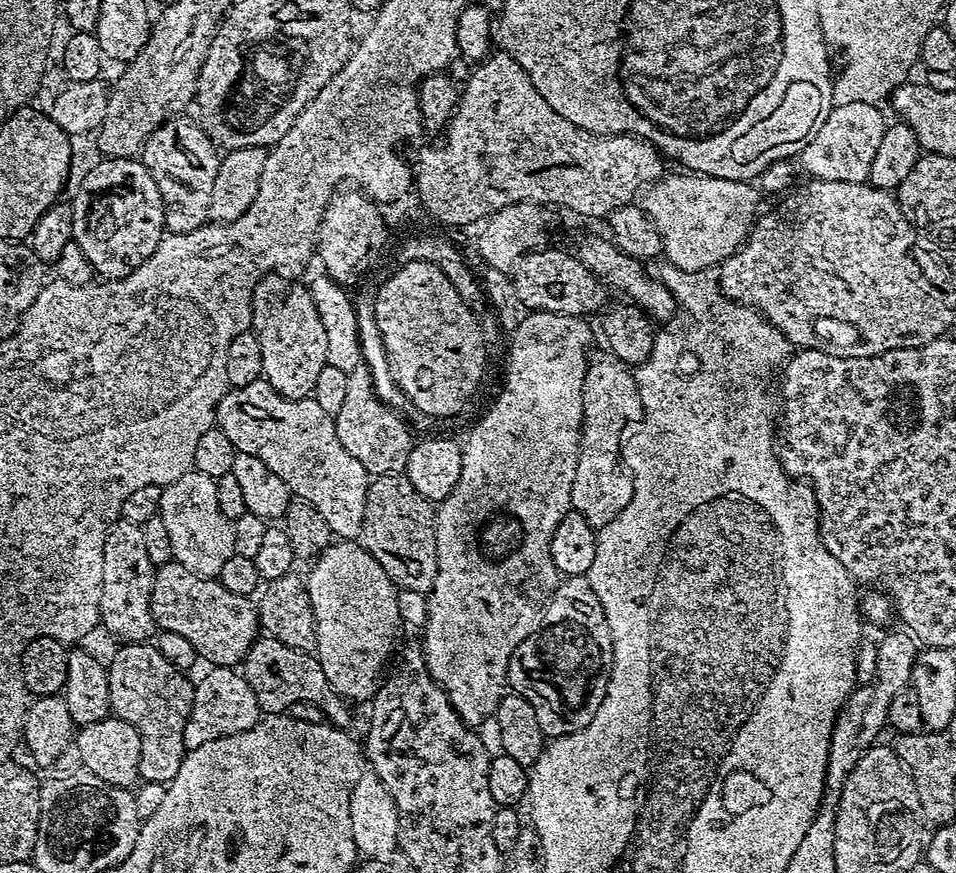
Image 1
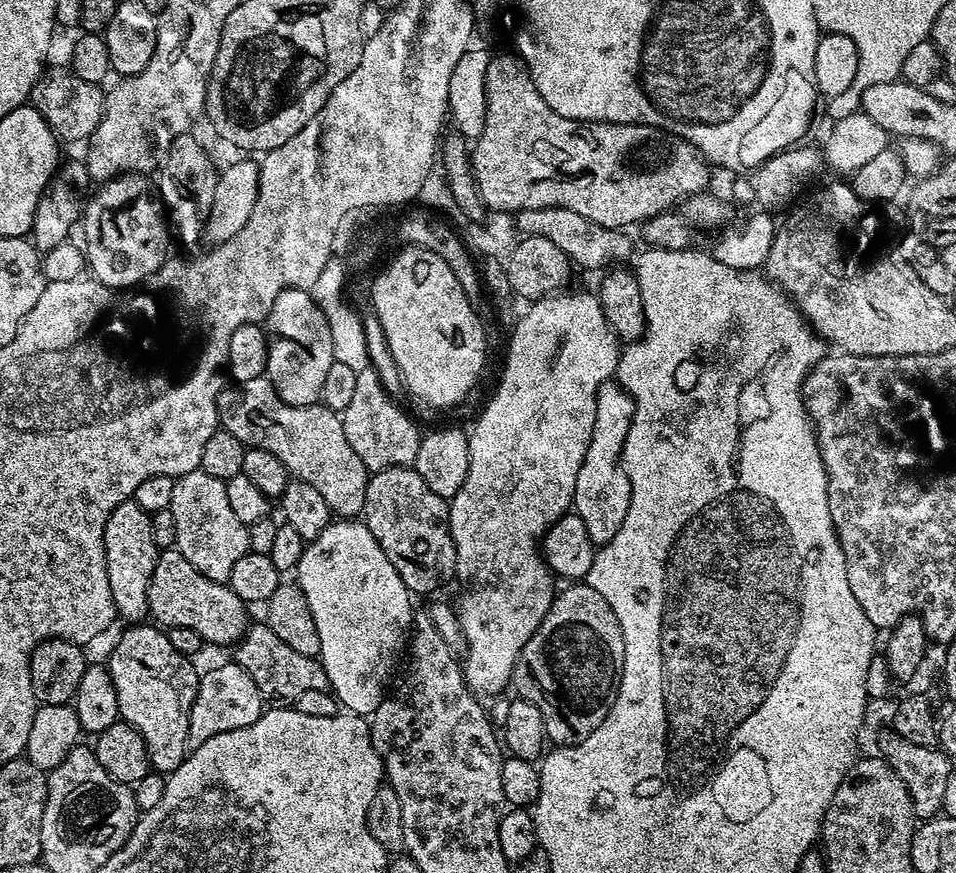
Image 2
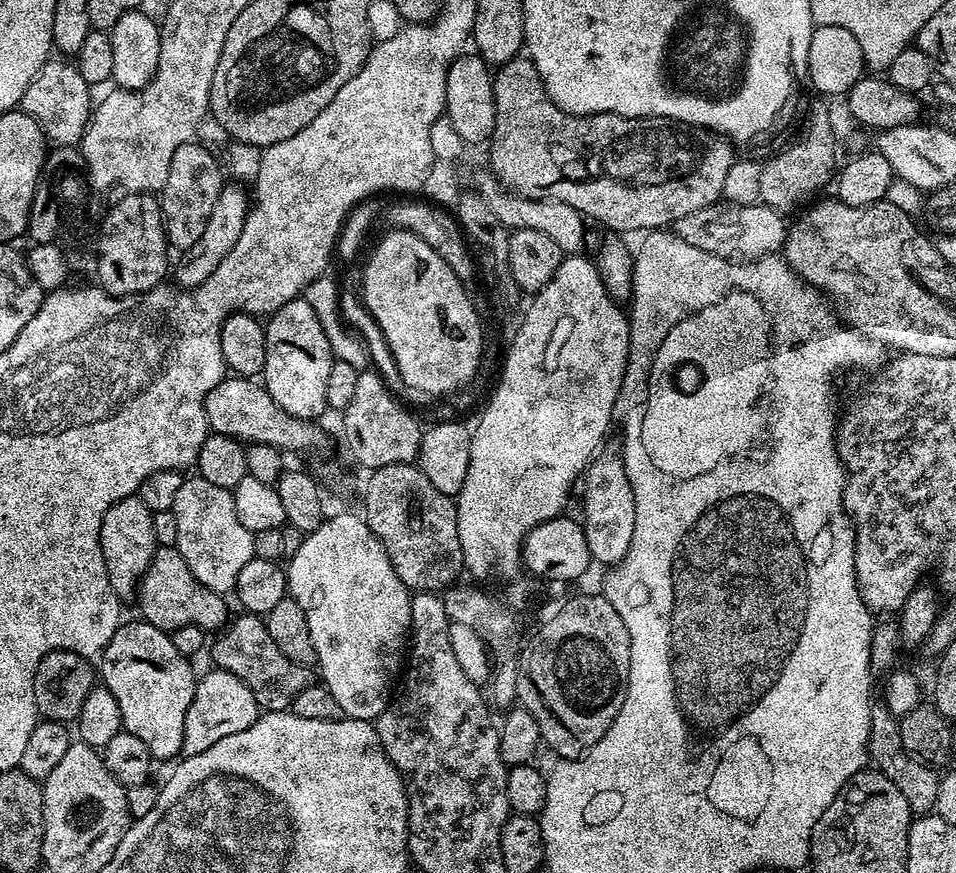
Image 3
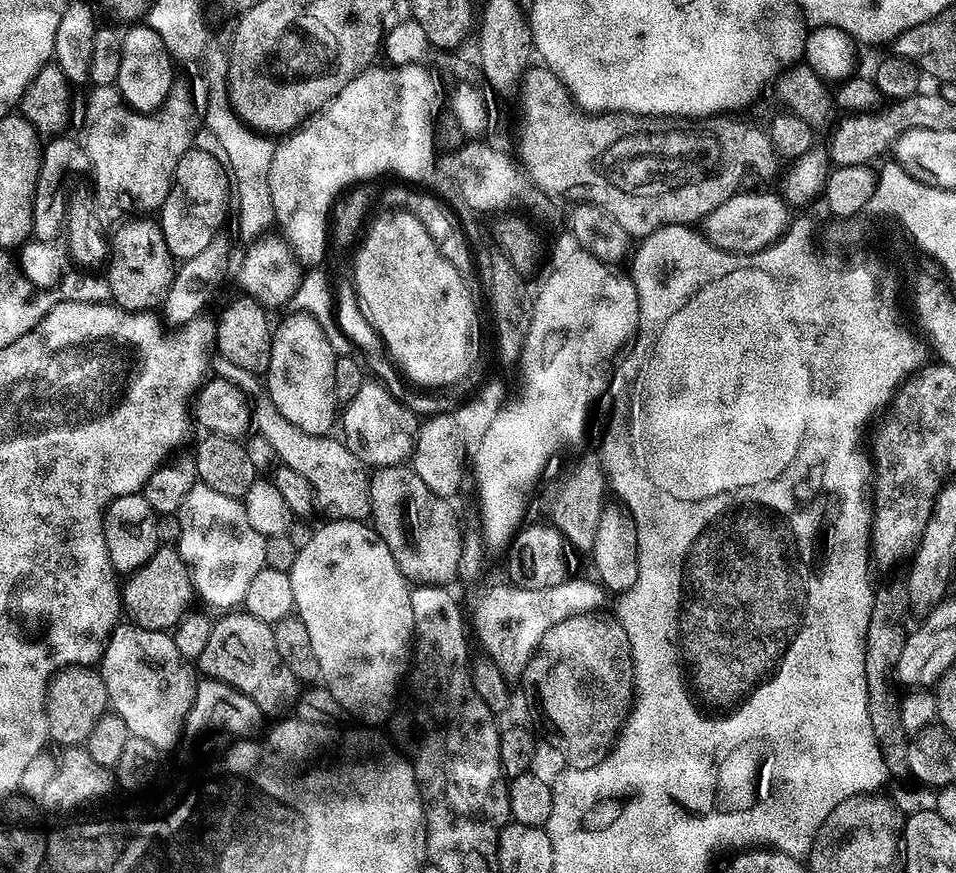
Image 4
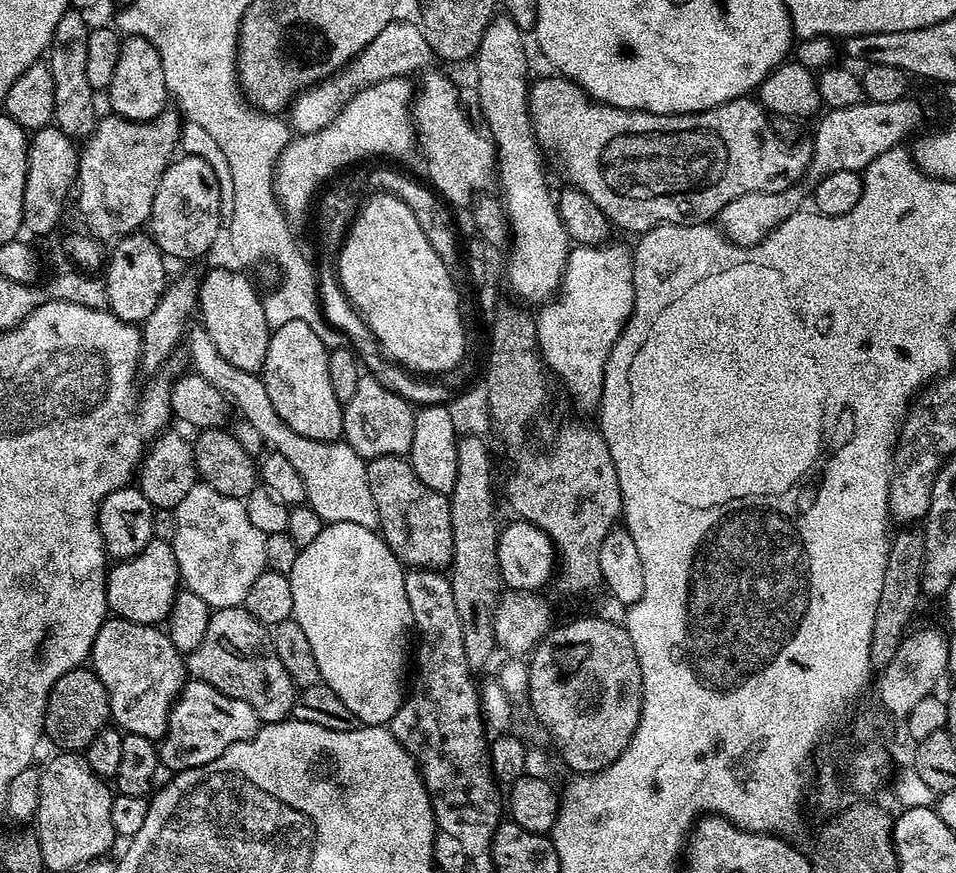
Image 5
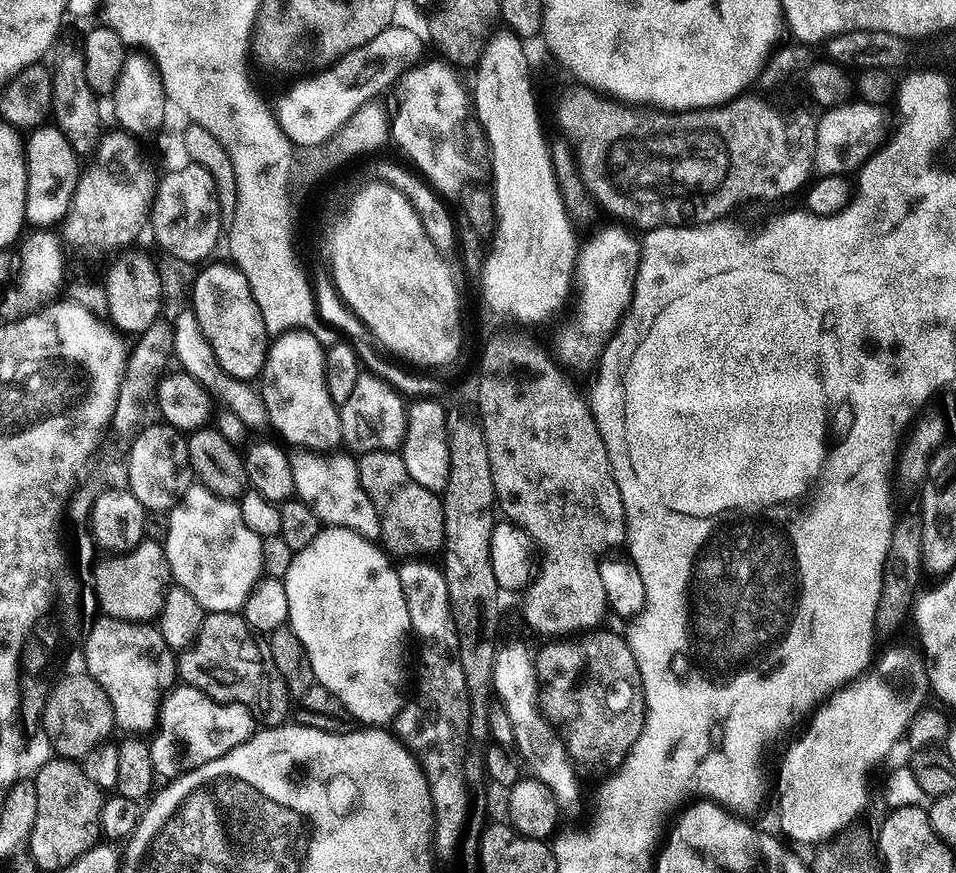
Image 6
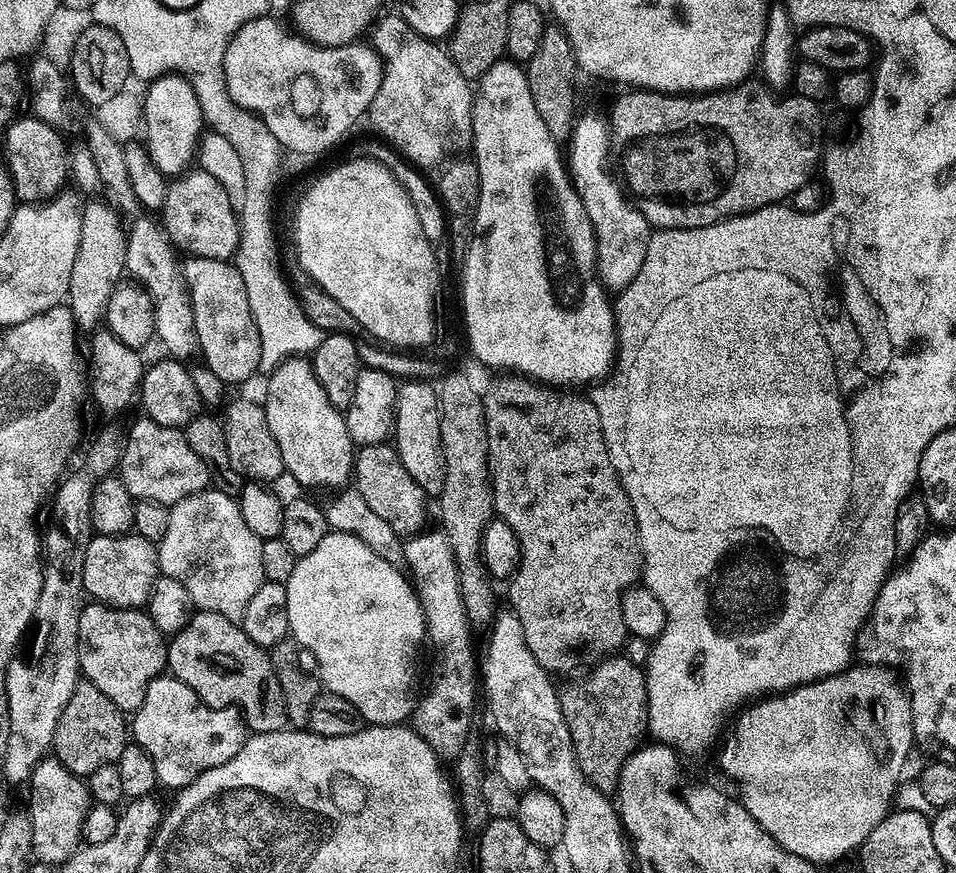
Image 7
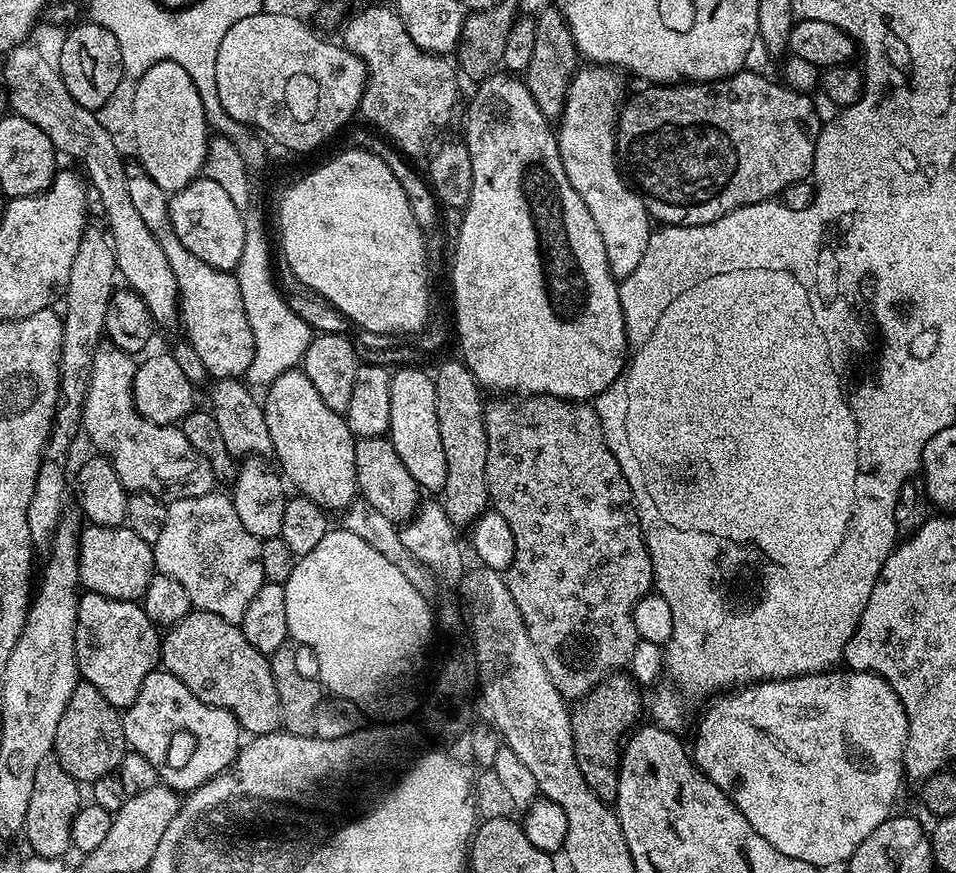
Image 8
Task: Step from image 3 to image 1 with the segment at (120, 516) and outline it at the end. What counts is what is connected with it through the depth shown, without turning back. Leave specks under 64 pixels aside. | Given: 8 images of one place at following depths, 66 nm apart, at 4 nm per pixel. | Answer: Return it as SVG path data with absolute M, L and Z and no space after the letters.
M121 518L109 527L102 568L100 614L103 627L108 627L117 636L117 641L139 644L153 639L158 628L152 613L156 569L157 565L150 562L150 550L141 525Z

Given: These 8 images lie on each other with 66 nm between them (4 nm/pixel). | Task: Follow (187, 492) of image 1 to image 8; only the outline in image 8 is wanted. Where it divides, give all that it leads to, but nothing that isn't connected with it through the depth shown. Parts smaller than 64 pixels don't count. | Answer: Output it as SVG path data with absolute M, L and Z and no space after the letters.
M213 490L202 494L201 496L182 496L173 499L168 504L168 513L166 514L166 527L162 530L162 535L158 538L158 542L154 546L154 555L156 557L155 571L166 574L170 578L174 578L183 588L186 594L190 594L190 602L193 609L209 612L210 614L218 614L218 618L226 618L226 622L231 624L239 624L244 617L246 606L250 606L250 598L254 598L254 594L258 594L258 590L266 583L262 574L262 550L260 549L260 541L254 534L250 534L250 530L246 530L246 526L242 526L242 521L238 518L238 510L234 510L231 495L224 496L219 490Z

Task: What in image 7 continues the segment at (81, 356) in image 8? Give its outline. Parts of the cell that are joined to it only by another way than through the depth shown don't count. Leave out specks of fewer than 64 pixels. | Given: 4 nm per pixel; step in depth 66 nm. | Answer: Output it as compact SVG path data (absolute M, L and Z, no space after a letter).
M101 200L83 205L80 214L78 250L74 258L74 270L70 271L70 284L66 299L66 307L72 312L74 319L83 323L85 320L88 324L94 323L95 320L105 319L110 294L117 284L121 283L126 272L124 265L128 240L126 224L120 221L120 216L116 213L119 211L111 203Z

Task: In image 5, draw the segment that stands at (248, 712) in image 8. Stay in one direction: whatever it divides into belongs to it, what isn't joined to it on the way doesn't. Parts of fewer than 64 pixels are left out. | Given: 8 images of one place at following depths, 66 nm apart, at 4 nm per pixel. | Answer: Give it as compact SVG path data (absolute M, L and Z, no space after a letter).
M242 606L217 608L213 611L210 626L206 626L206 638L202 638L202 642L194 651L187 653L186 672L192 680L200 680L204 684L214 686L222 694L245 700L264 724L276 724L285 719L291 713L292 703L296 701L298 695L298 689L292 683L290 674L286 674L286 666L282 666L278 654L272 648L265 625L259 624Z

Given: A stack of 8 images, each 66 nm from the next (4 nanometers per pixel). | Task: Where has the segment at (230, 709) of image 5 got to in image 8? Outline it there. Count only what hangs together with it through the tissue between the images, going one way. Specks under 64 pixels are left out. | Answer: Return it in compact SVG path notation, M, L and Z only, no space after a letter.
M163 670L150 673L146 682L142 682L138 698L134 698L132 705L123 709L122 719L129 749L142 754L142 758L154 766L157 777L180 794L193 792L213 776L229 771L235 765L242 747L242 729L230 710L202 702L181 680Z

